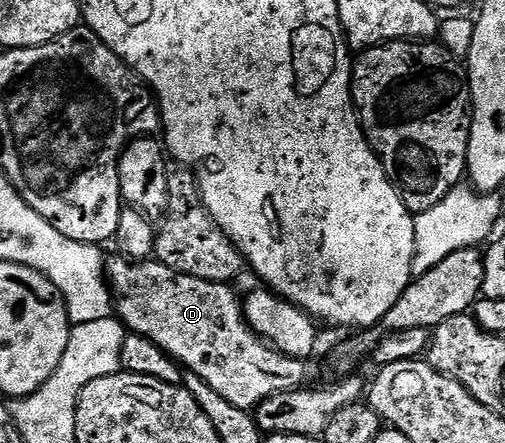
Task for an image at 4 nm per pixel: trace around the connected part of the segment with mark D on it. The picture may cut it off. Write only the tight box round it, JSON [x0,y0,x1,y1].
[106,256,309,412]

